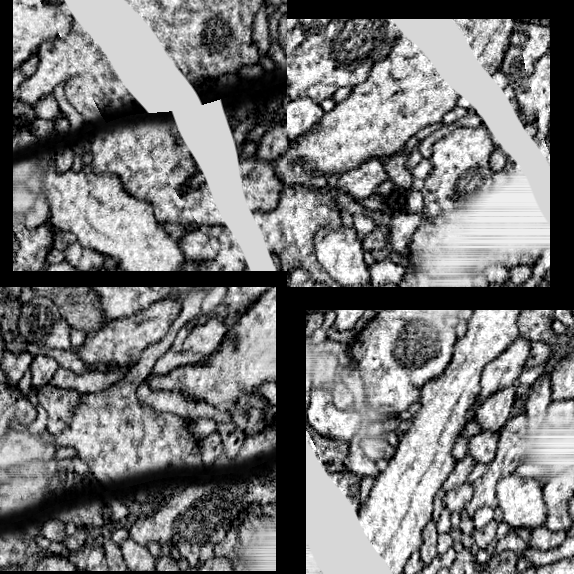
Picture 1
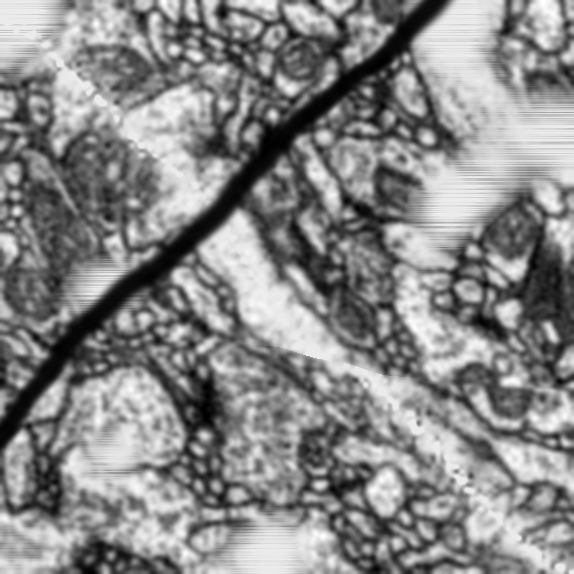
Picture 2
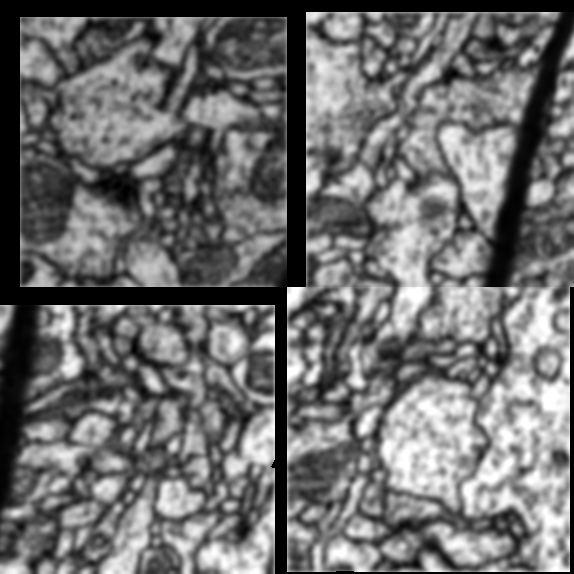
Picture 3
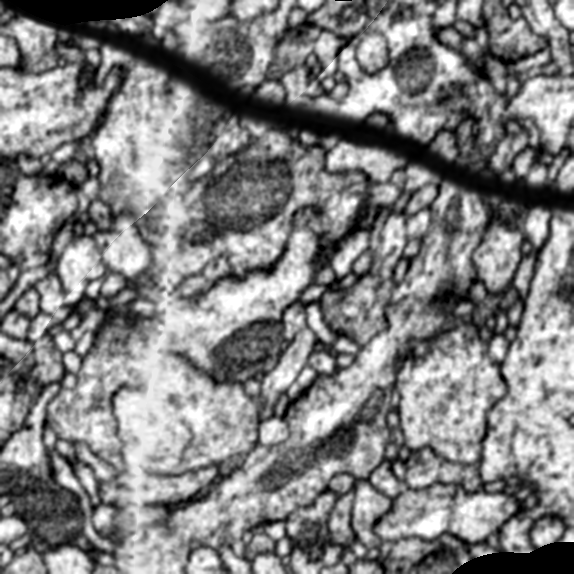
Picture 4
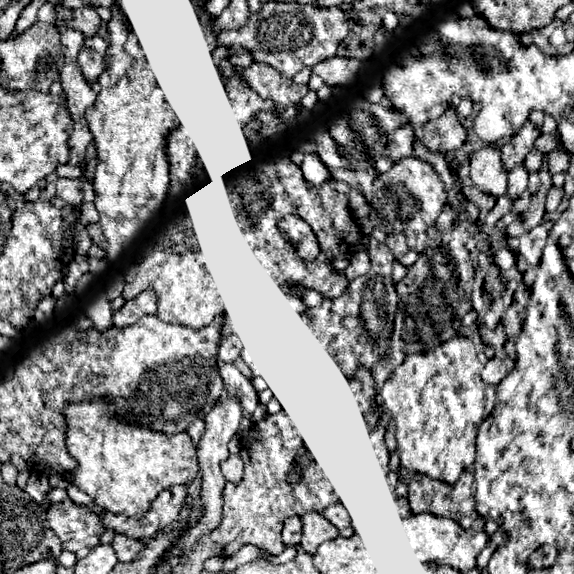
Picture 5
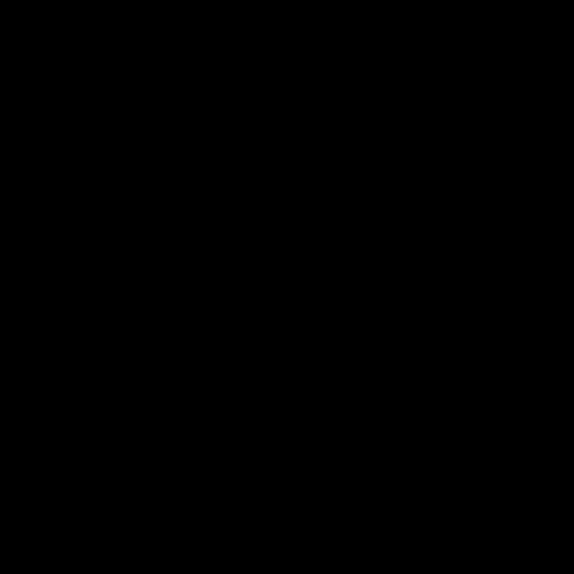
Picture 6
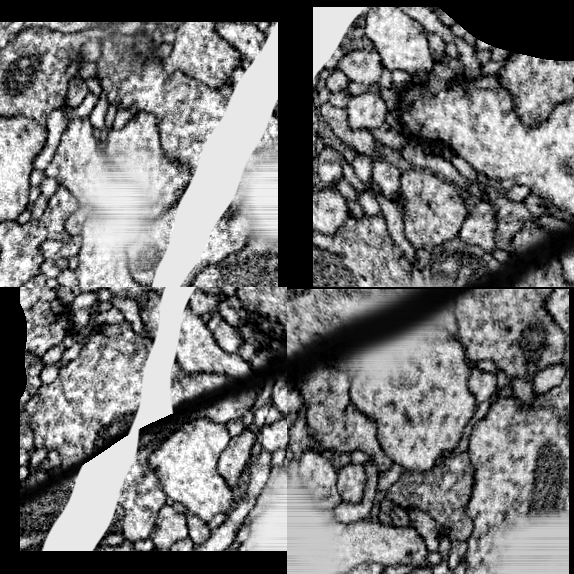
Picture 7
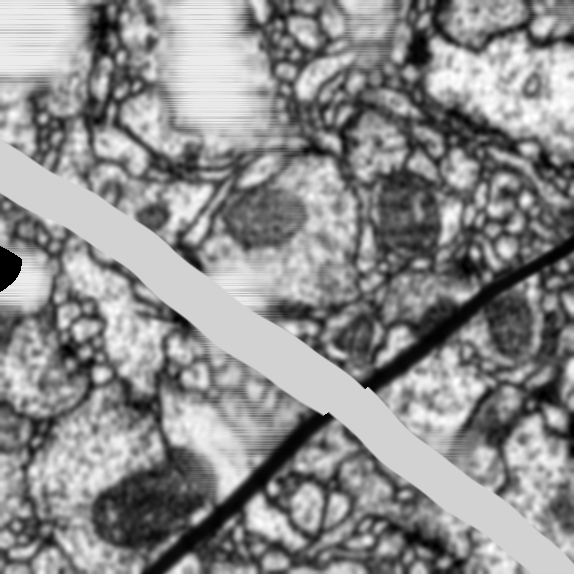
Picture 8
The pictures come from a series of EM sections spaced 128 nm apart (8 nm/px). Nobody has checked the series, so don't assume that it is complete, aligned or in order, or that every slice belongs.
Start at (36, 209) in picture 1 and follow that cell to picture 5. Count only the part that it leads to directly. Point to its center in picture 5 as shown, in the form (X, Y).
(292, 529)

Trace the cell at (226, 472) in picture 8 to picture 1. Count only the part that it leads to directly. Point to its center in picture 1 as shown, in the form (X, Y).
(339, 251)

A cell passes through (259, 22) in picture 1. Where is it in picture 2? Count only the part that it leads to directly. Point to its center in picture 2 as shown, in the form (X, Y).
(234, 496)

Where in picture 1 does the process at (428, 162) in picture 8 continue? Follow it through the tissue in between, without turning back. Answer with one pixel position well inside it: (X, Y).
(493, 414)

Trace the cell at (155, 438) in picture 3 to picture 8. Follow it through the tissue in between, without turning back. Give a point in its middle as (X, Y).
(504, 186)

